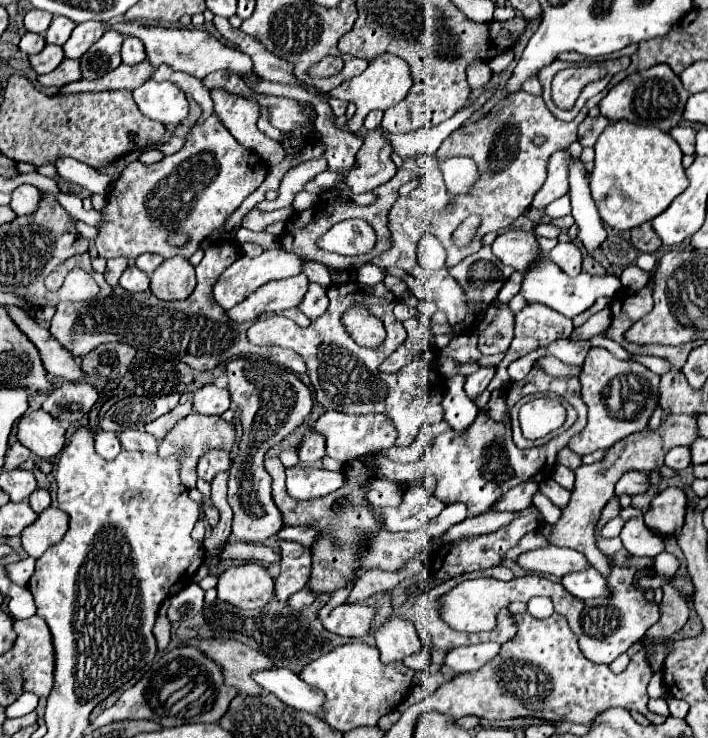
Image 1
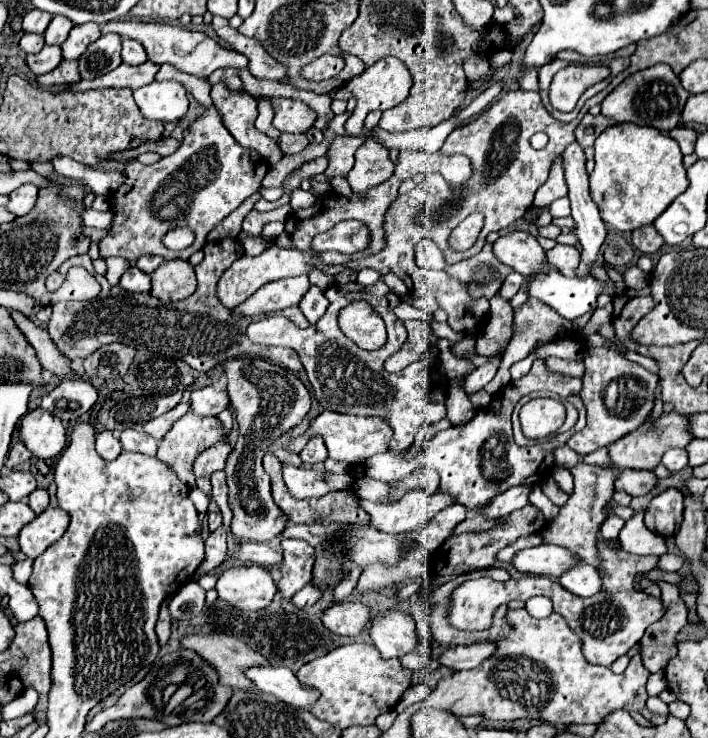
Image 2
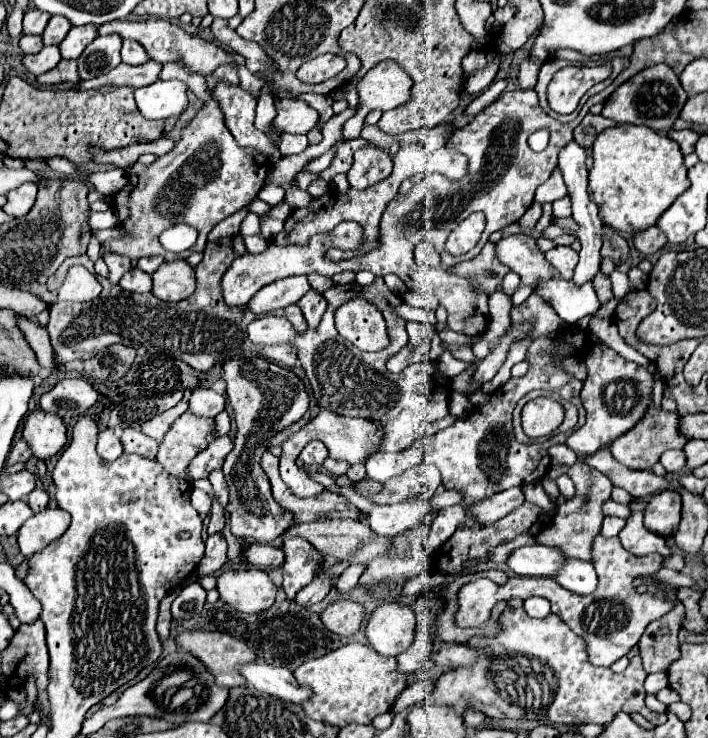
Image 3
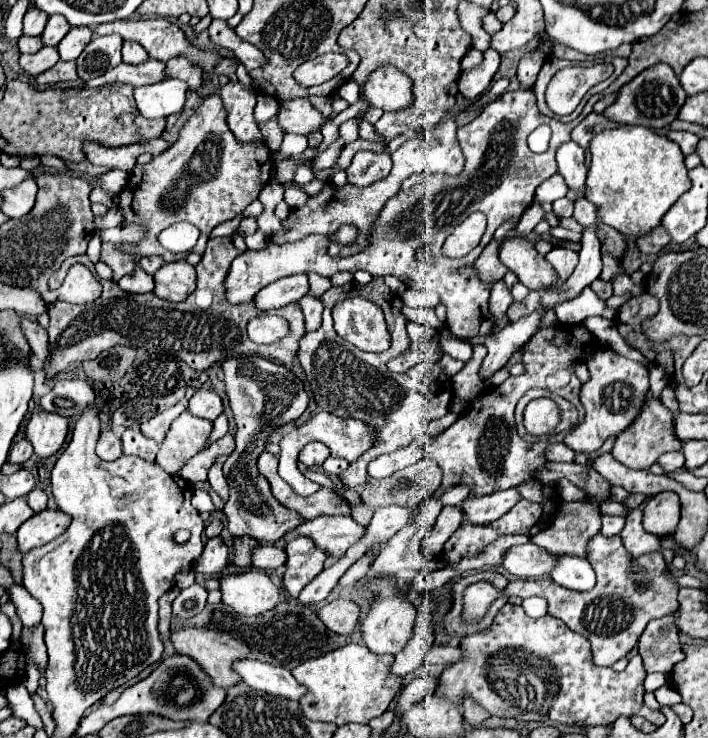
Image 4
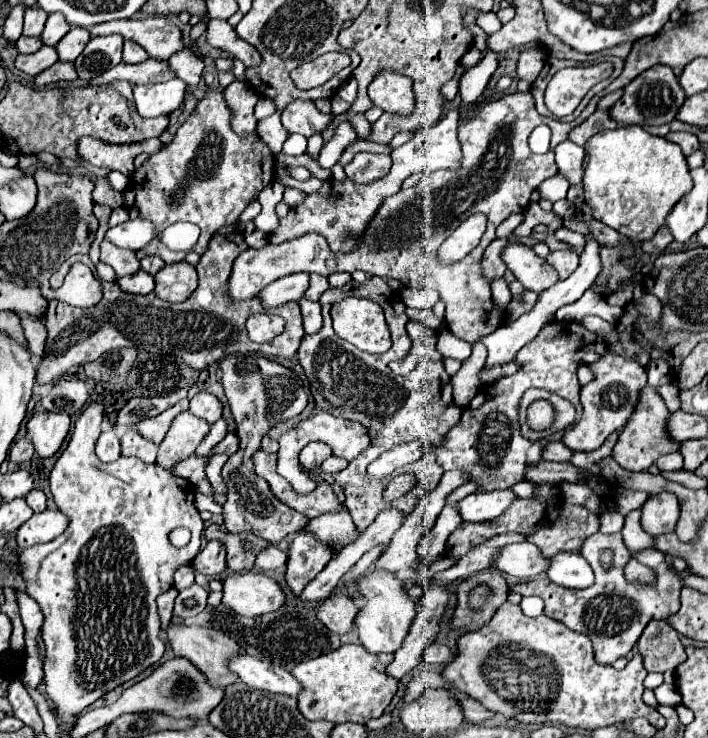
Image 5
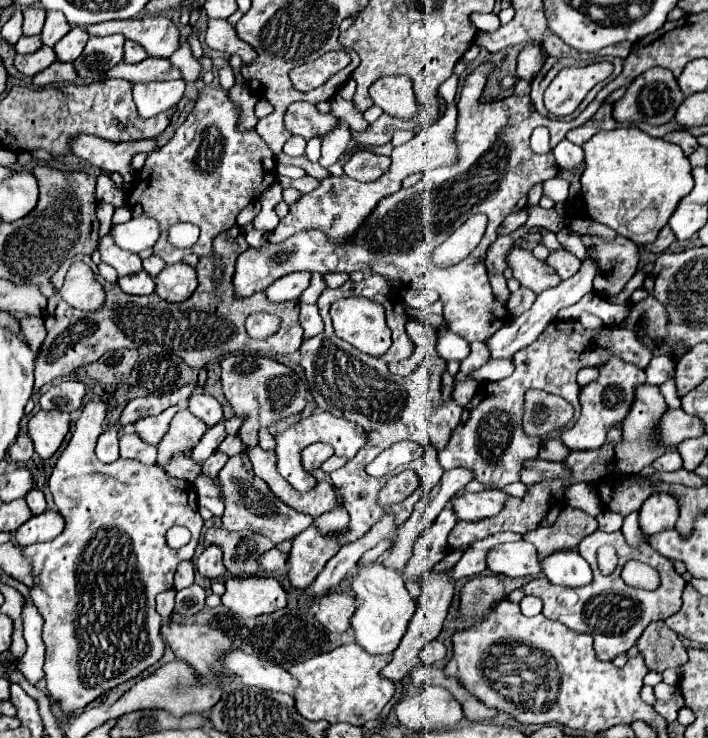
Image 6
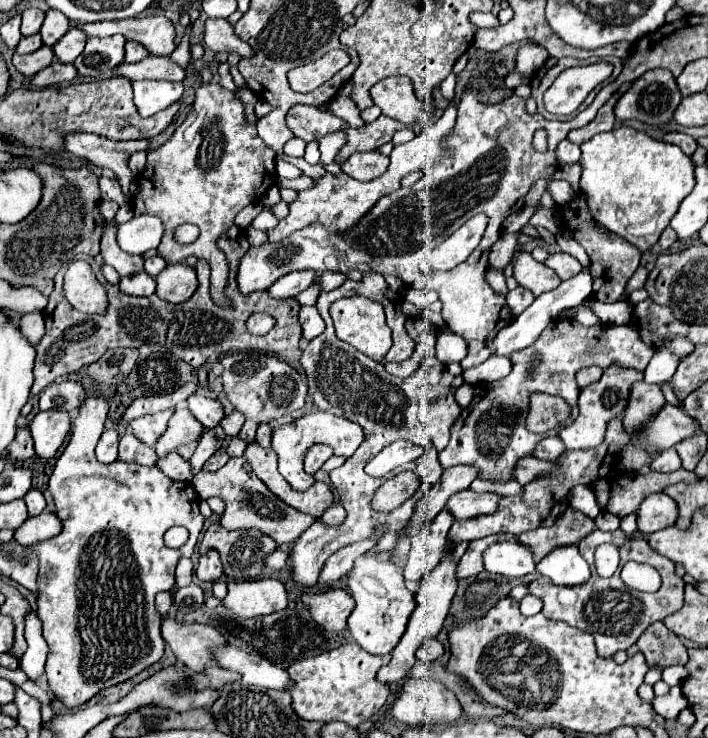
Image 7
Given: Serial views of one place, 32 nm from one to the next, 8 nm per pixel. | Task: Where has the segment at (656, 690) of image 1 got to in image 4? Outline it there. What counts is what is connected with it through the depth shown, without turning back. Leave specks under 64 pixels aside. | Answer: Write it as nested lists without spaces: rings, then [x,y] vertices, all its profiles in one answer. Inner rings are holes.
[[[648,674],[646,676],[646,682],[644,682],[644,688],[646,692],[656,692],[658,688],[662,688],[666,684],[666,674]]]

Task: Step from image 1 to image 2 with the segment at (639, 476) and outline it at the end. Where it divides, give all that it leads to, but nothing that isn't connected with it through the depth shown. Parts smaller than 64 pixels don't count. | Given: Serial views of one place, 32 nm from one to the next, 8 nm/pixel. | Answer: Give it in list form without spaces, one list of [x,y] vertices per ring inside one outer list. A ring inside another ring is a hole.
[[[624,470],[618,480],[616,480],[616,490],[618,492],[628,492],[630,496],[644,496],[656,486],[656,476],[654,472],[646,470]]]

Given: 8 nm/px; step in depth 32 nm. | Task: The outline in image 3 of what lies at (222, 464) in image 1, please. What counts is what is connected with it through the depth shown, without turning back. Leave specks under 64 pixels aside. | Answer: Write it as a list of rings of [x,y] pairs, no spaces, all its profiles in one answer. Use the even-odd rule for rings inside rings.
[[[228,434],[219,437],[218,440],[216,440],[216,444],[208,446],[204,452],[200,452],[200,454],[192,460],[192,464],[190,464],[190,468],[188,468],[190,478],[194,478],[194,480],[206,478],[212,470],[220,470],[222,464],[224,464],[224,458],[226,458],[226,455],[230,453],[233,448],[234,444]]]

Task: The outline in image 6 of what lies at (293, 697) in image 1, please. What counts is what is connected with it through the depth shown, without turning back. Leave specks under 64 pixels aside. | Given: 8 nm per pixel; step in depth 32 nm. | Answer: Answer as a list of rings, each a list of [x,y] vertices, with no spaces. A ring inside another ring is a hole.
[[[232,650],[230,654],[226,654],[224,668],[236,674],[244,686],[256,686],[260,690],[286,694],[294,694],[298,688],[298,682],[290,676],[290,672],[266,660],[260,660],[258,656],[244,654],[242,650]]]

